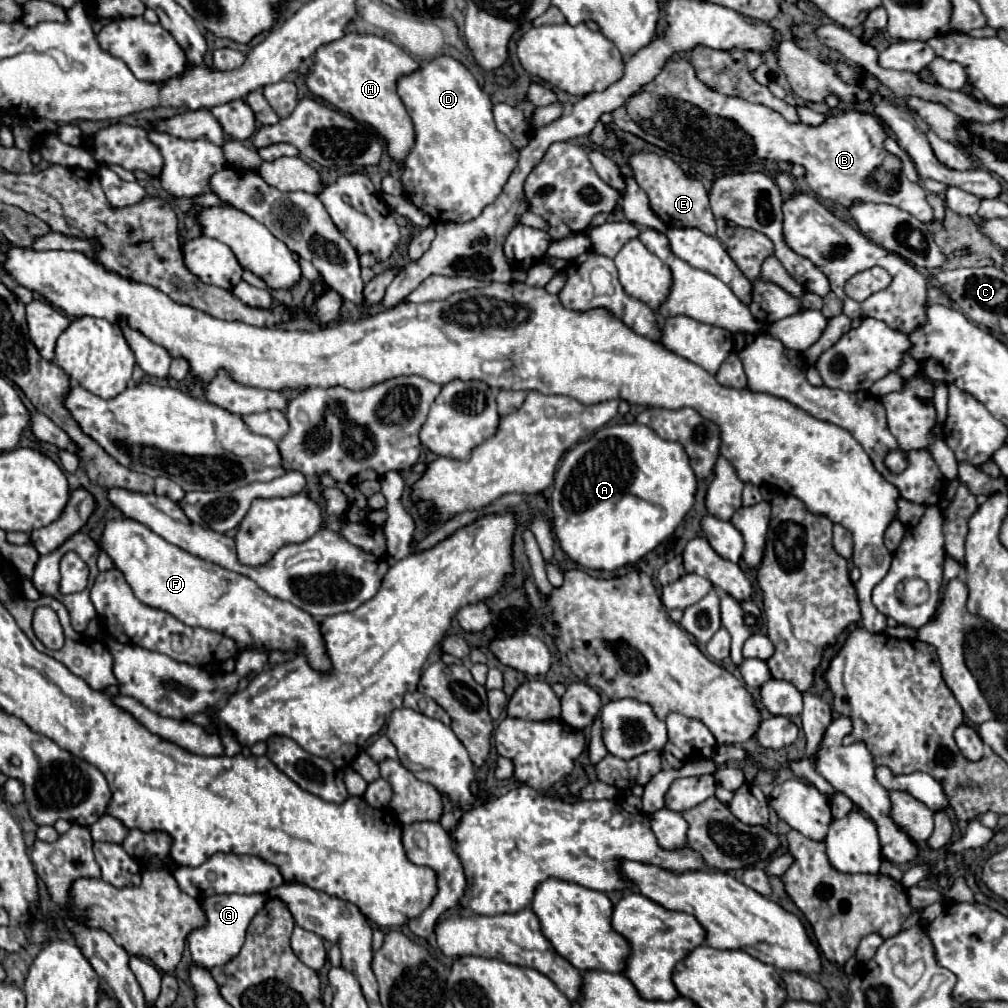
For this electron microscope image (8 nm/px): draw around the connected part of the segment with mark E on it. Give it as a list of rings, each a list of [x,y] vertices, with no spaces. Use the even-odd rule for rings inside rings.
[[[635,153],[631,155],[629,163],[635,171],[635,181],[649,195],[651,209],[665,221],[667,227],[697,227],[707,235],[715,235],[715,217],[711,213],[709,197],[701,181],[687,177],[675,161],[655,153]]]

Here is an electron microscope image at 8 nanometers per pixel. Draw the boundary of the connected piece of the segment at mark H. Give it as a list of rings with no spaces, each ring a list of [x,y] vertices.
[[[349,33],[315,53],[309,71],[305,73],[305,83],[313,95],[329,101],[339,111],[355,117],[355,121],[369,123],[387,143],[387,153],[395,161],[403,161],[415,143],[413,121],[397,95],[397,81],[411,71],[417,71],[419,63],[407,55],[395,43],[375,37]]]

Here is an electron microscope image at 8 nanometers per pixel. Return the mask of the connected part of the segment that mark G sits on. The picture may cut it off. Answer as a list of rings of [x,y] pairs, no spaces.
[[[237,893],[213,895],[213,897],[203,899],[201,905],[207,915],[207,925],[191,931],[191,935],[187,939],[193,961],[205,969],[213,969],[213,967],[219,967],[219,965],[225,965],[227,961],[231,961],[243,947],[245,931],[247,931],[251,919],[257,915],[257,911],[265,905],[265,899],[267,899],[265,895],[237,895]]]

